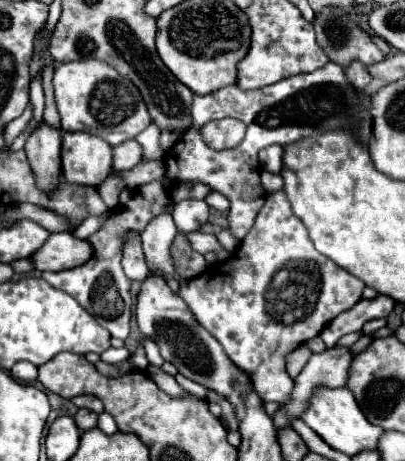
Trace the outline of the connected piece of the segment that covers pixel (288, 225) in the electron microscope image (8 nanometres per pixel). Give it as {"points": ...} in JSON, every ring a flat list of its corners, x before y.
{"points":[[283,190,273,192,273,194,267,194,265,204,263,204,261,212,259,212,257,218,255,218,253,228,249,230,249,234,245,236,245,240,241,240,241,252,235,252,233,256,229,256,229,258,223,260,223,262,211,264,211,266,209,266,203,274,199,274,197,278,191,278,191,280,181,280,181,278,177,278,177,280,179,280,179,284,181,284,179,296,187,302,189,310,195,314,195,318,201,322,201,326,207,328,209,332,215,332,215,338,217,338,219,344,223,346,225,354,227,354,241,370,245,370,245,372,249,374,251,384,253,384,255,392,259,394,259,398,261,398,263,402,277,402,277,404,289,402,291,392,293,392,293,380,291,380,291,378,287,376,287,372,285,372,285,354,287,354,295,344,317,336,317,334,319,334,333,318,337,318,341,312,353,308,353,306,363,298,363,290,365,290,365,284,363,284,359,278,355,278,353,274,349,274,347,270,343,270,341,266,337,266,333,260,329,260,327,256,323,256,321,252,315,250,315,246,313,246,313,242,311,242,311,238,309,238,309,234,307,234,305,224,293,214,293,208,291,208,291,204,289,204,289,200,287,200,287,196,285,196]]}

